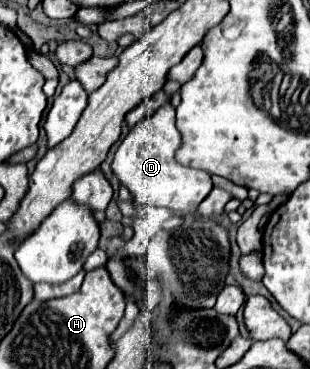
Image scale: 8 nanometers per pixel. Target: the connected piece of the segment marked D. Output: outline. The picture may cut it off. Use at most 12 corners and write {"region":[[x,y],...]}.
{"region":[[168,100],[116,148],[112,172],[136,202],[194,214],[206,170],[174,160]]}

